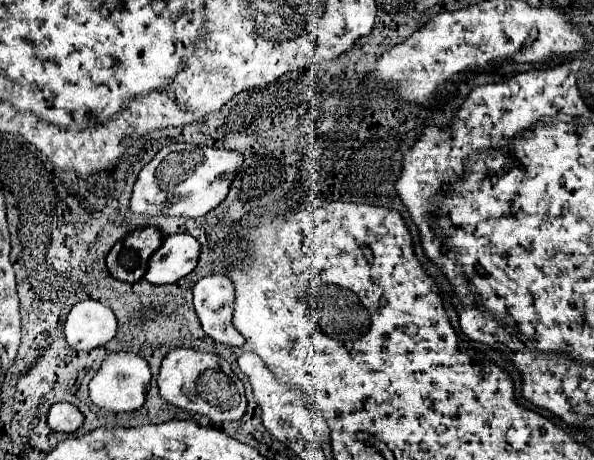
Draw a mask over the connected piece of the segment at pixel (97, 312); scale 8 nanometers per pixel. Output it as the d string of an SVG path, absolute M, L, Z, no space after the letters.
M96 301L76 303L64 323L66 341L76 351L92 351L106 345L116 335L116 329L112 309Z

